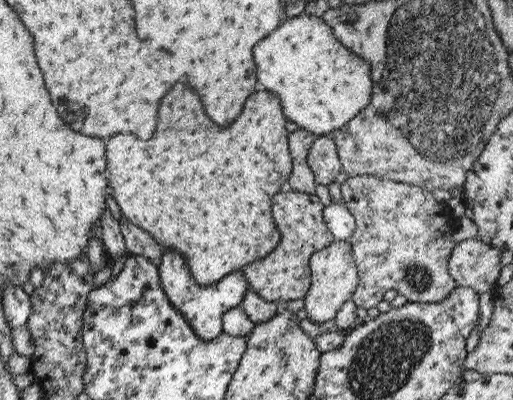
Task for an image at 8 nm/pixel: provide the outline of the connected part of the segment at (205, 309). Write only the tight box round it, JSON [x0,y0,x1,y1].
[157,251,247,341]

